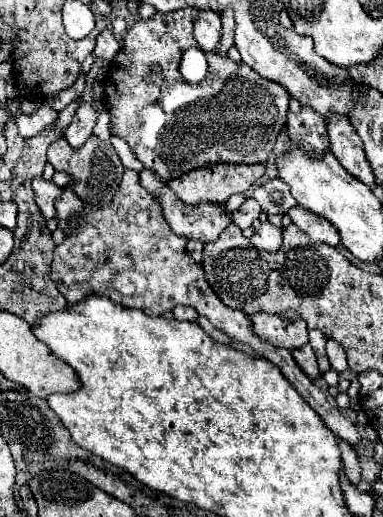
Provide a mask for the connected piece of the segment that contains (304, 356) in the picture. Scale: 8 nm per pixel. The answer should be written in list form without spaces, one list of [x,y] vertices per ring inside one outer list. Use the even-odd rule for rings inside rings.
[[[305,344],[305,346],[297,348],[297,350],[293,350],[291,354],[293,354],[295,362],[299,364],[299,368],[301,368],[301,370],[311,378],[311,380],[315,380],[315,378],[319,376],[317,358],[315,358],[315,354],[313,354],[313,350],[311,350],[311,346],[309,346],[309,344]]]

